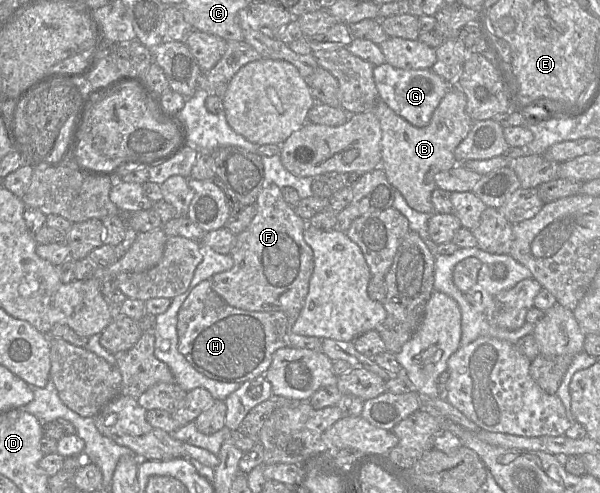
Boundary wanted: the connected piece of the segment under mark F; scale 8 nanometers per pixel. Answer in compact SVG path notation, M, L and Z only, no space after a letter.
M266 184L254 205L256 212L252 221L236 236L230 251L232 268L213 275L210 278L211 287L227 304L235 308L284 312L289 318L288 346L321 351L322 339L291 331L304 305L314 268L313 251L304 239L307 221L296 214L294 207L285 200L282 189L275 184Z

